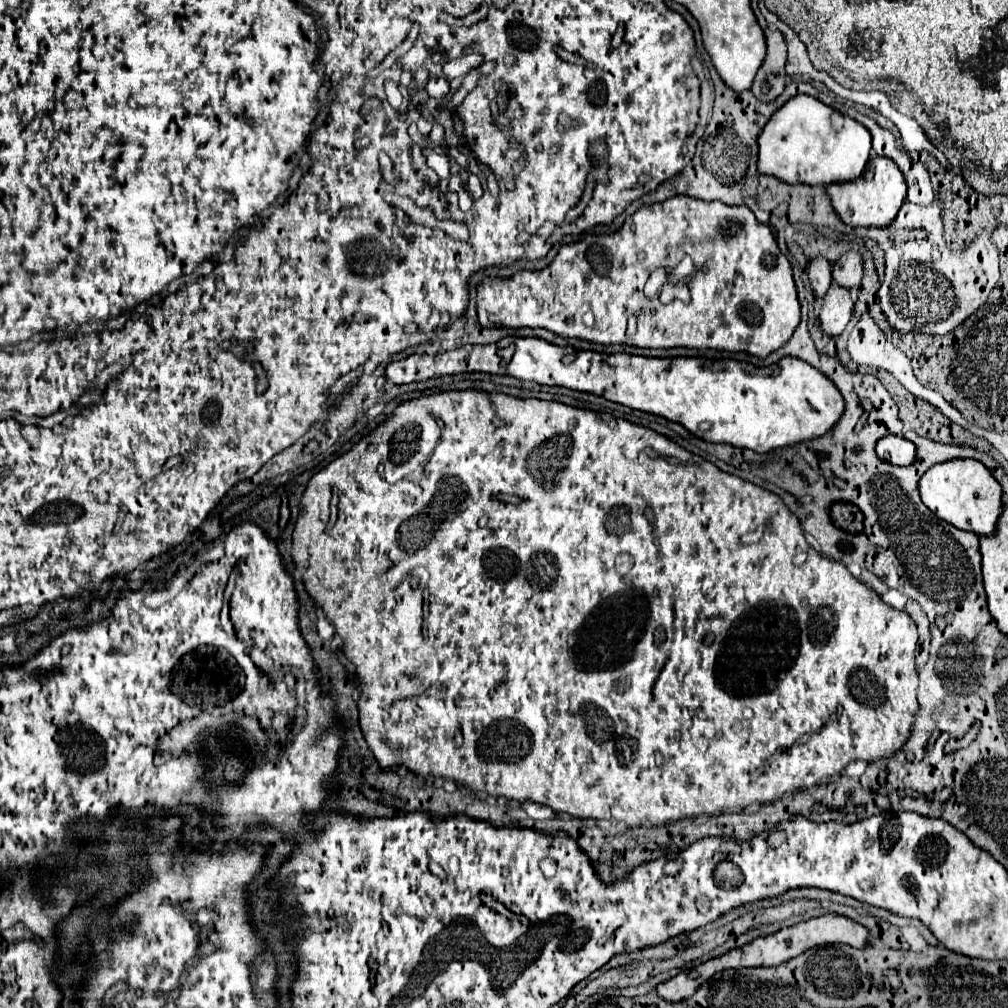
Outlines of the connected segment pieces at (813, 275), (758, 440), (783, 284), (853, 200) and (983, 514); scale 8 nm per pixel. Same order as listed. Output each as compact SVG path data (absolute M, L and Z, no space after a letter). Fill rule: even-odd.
M822 256L810 260L808 278L810 278L810 286L816 294L816 298L824 298L828 288L832 286L832 266L828 264L828 260Z
M514 338L514 354L508 364L502 364L498 356L498 344L466 344L450 352L442 354L412 354L404 360L392 362L386 366L386 380L394 384L408 384L418 380L428 380L446 374L460 374L460 372L490 372L490 374L508 374L520 380L530 380L548 386L566 386L580 392L592 392L604 396L606 400L626 404L628 408L636 408L642 412L664 416L672 422L680 422L692 434L708 440L708 442L726 442L740 448L750 448L754 452L770 452L774 448L782 448L794 442L802 442L804 438L818 438L838 422L844 410L844 398L838 388L820 372L814 370L810 364L796 356L786 356L776 364L770 366L754 366L748 362L738 360L706 360L706 358L692 358L692 356L674 356L674 358L646 358L646 356L632 356L626 352L620 354L600 354L600 352L586 352L574 350L570 346L556 346L542 338ZM566 356L574 356L572 364L564 364ZM700 422L710 422L710 430L702 432L698 428Z
M678 194L674 198L668 198L666 202L656 202L650 206L642 206L638 212L634 212L630 218L626 218L626 222L622 224L622 228L614 234L586 234L586 238L566 244L560 248L560 252L556 254L556 258L544 268L544 270L520 270L510 278L492 278L486 276L484 280L478 282L476 286L476 308L478 308L478 320L482 326L504 326L504 328L522 328L522 326L530 326L530 328L546 328L552 330L560 336L576 336L576 338L584 338L590 342L598 342L598 344L634 344L640 348L674 348L674 346L686 346L686 348L696 348L696 350L704 350L704 348L712 348L712 350L728 350L728 352L748 352L754 354L758 358L766 358L768 354L772 354L774 350L778 350L788 338L790 334L794 334L798 322L800 322L800 304L798 304L798 296L796 296L796 286L792 280L792 268L788 258L780 252L776 238L772 234L772 228L768 224L762 224L756 220L754 212L748 206L724 206L724 202L706 202L706 200L698 200L698 198L690 198L684 194ZM684 254L690 254L690 258L694 258L694 266L696 266L696 274L690 282L690 304L684 304L682 300L672 300L670 304L662 304L658 300L658 296L654 298L646 298L644 294L644 284L650 278L650 274L658 268L658 266L666 266L666 268L674 268ZM636 314L638 316L638 334L640 338L630 338L626 334L626 324L628 324L628 316Z
M874 156L858 180L844 184L830 184L826 190L838 218L848 226L864 226L864 228L878 228L890 224L906 198L906 182L902 178L902 172L898 170L898 166L894 166L894 162L890 162L890 158L882 156Z
M948 460L934 464L918 482L922 502L948 524L988 536L994 532L1002 512L1002 488L990 470L978 460Z

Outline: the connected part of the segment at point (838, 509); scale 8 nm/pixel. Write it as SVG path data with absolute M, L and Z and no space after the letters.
M834 502L830 508L830 518L834 520L834 524L850 534L860 534L862 532L862 512L858 506L854 504L846 504L846 502Z

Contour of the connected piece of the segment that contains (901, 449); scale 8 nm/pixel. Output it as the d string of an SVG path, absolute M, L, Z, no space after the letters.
M888 434L888 436L878 440L876 454L884 462L890 462L890 464L896 464L896 466L908 466L916 458L916 448L910 440Z

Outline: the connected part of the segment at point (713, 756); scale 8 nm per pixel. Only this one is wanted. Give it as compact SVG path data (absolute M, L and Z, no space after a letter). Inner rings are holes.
M452 390L452 392L442 392L442 394L432 394L432 396L420 396L408 402L402 402L394 410L394 420L384 420L376 430L372 430L368 436L364 436L350 452L342 454L340 458L332 460L326 468L316 472L302 498L302 510L292 534L292 556L294 564L302 574L304 586L308 594L324 608L328 620L334 624L336 632L344 640L344 654L350 662L356 664L356 672L362 680L362 700L358 700L358 710L360 710L360 726L364 732L364 738L368 740L372 750L380 750L382 746L388 748L382 754L382 768L396 768L396 766L406 766L414 774L420 776L442 776L442 778L454 778L458 784L464 784L472 792L488 792L490 796L506 796L516 802L524 800L534 800L540 804L546 804L554 808L558 814L568 814L576 818L594 818L594 820L610 820L610 822L620 822L624 826L640 826L644 820L650 820L654 824L666 824L674 822L686 816L698 816L698 814L714 814L714 810L720 808L744 808L752 802L764 804L780 798L786 792L796 792L804 788L816 786L824 776L834 776L844 770L844 766L850 760L856 758L866 758L866 760L878 760L884 756L894 754L908 738L914 714L918 710L918 700L916 700L916 690L918 690L918 670L916 670L916 646L918 646L918 628L914 620L904 612L896 610L890 604L882 602L882 598L870 590L866 584L862 584L858 578L854 578L848 568L842 562L836 562L832 558L826 558L818 554L806 540L802 526L798 518L784 506L780 496L746 482L738 476L720 472L714 464L708 460L684 450L678 446L674 440L632 424L624 418L614 418L604 412L592 412L592 410L582 410L574 406L566 406L562 402L548 402L548 400L522 400L514 398L508 394L498 394L498 392L478 392L478 390ZM486 518L486 524L480 526L480 520ZM762 530L762 536L756 542L746 544L742 536L754 534ZM618 554L630 554L634 558L632 570L628 574L616 572L616 556ZM412 582L418 582L414 588ZM428 586L430 590L430 616L428 616L428 634L424 636L422 628L422 588Z

